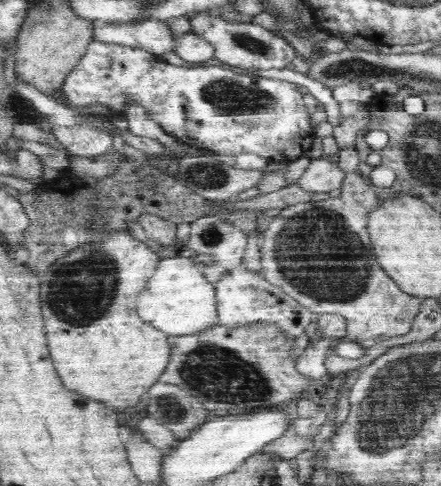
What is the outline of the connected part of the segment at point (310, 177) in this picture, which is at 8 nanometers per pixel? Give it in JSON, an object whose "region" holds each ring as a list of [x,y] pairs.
{"region":[[[334,158],[312,159],[297,185],[306,192],[330,192],[341,188],[346,172],[340,170]]]}

